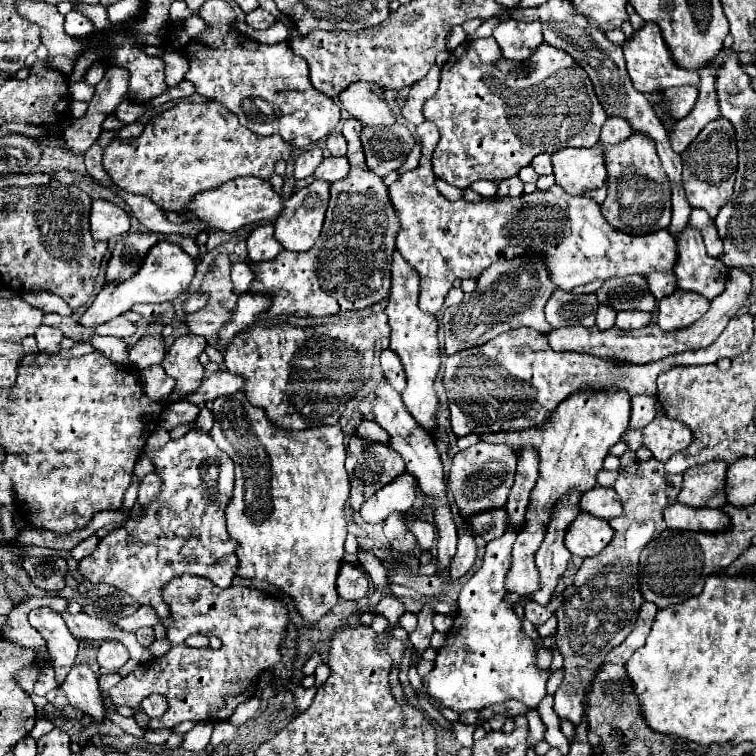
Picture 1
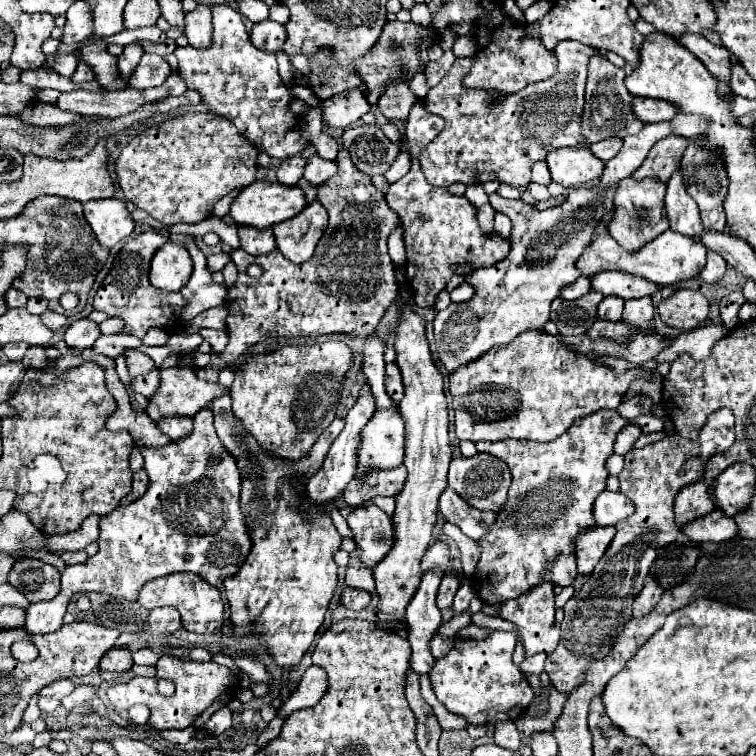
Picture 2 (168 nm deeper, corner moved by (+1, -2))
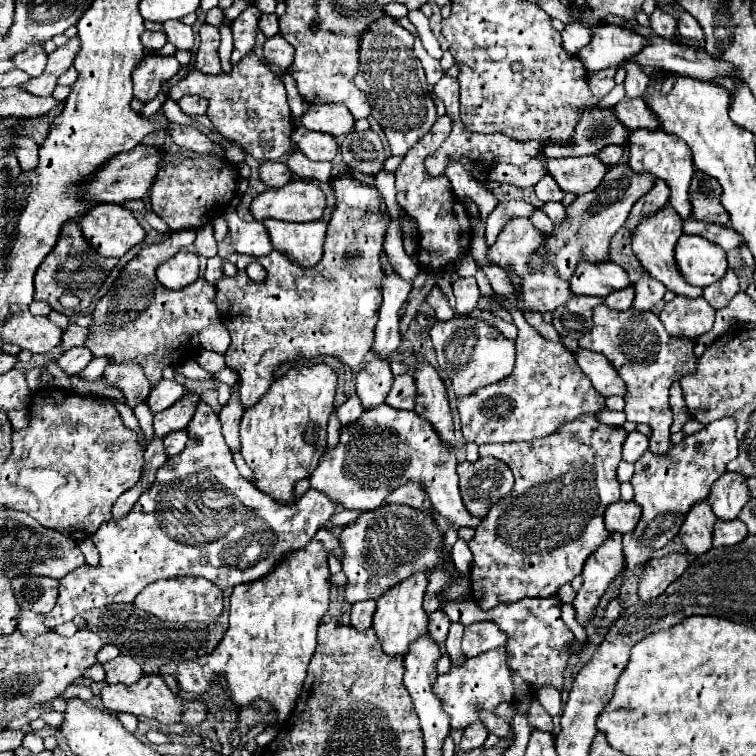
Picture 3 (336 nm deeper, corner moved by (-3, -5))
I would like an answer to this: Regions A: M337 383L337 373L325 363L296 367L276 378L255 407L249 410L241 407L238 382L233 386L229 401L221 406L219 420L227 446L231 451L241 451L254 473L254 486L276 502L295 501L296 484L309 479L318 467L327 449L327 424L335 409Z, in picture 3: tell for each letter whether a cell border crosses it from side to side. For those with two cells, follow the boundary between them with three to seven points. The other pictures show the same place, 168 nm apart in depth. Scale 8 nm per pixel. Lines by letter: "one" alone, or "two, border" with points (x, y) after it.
A: two, border (245, 410), (241, 416), (238, 430), (239, 450)

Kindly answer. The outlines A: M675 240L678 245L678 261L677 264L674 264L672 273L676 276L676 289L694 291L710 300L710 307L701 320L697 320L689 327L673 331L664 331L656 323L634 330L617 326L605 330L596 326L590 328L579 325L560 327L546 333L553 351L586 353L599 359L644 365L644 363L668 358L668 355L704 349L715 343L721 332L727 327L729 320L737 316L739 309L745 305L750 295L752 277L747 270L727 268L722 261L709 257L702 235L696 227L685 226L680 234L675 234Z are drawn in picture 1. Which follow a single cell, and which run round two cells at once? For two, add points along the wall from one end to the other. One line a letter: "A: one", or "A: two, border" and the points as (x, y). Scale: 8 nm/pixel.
A: two, border (728, 268), (724, 289), (710, 300)

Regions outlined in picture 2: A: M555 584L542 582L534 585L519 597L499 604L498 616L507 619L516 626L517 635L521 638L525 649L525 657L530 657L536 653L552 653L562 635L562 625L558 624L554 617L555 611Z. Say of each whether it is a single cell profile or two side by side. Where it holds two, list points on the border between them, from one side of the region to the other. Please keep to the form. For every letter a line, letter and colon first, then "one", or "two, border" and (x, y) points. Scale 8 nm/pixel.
A: one

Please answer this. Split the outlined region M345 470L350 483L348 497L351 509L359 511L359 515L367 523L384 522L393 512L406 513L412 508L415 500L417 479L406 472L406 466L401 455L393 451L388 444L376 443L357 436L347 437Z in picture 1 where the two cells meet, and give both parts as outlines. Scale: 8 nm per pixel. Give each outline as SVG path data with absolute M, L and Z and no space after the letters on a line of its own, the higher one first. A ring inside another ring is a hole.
M354 435L347 437L347 444L345 470L347 470L350 483L348 500L351 509L356 512L377 491L394 481L397 476L403 475L403 472L406 472L406 466L401 455L393 451L388 444L376 443Z
M403 472L403 475L397 476L394 481L367 499L361 505L359 515L369 524L378 524L395 511L406 513L413 506L416 487L417 479L409 472Z

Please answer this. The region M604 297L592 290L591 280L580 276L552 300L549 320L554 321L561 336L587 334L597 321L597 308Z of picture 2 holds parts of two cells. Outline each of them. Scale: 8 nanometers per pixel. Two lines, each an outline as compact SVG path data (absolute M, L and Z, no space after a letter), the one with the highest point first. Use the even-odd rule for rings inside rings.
M580 276L580 278L572 282L571 285L565 285L559 297L562 297L562 299L573 300L578 299L592 291L591 280Z
M594 290L573 300L558 296L552 300L549 320L554 321L561 336L587 334L597 321L597 308L604 297Z

